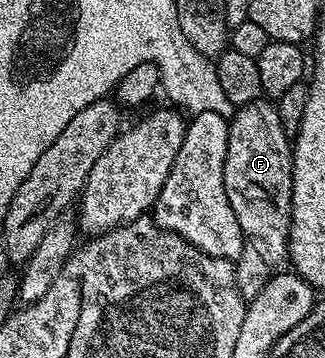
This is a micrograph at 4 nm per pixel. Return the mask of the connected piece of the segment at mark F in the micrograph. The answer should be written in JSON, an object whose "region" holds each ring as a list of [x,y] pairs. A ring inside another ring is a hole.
{"region":[[[271,102],[247,103],[233,110],[232,118],[228,120],[224,180],[230,209],[234,209],[234,217],[238,217],[238,225],[245,236],[259,247],[269,264],[285,262],[288,259],[288,234],[292,220],[292,143],[290,136],[282,129],[282,121]]]}

